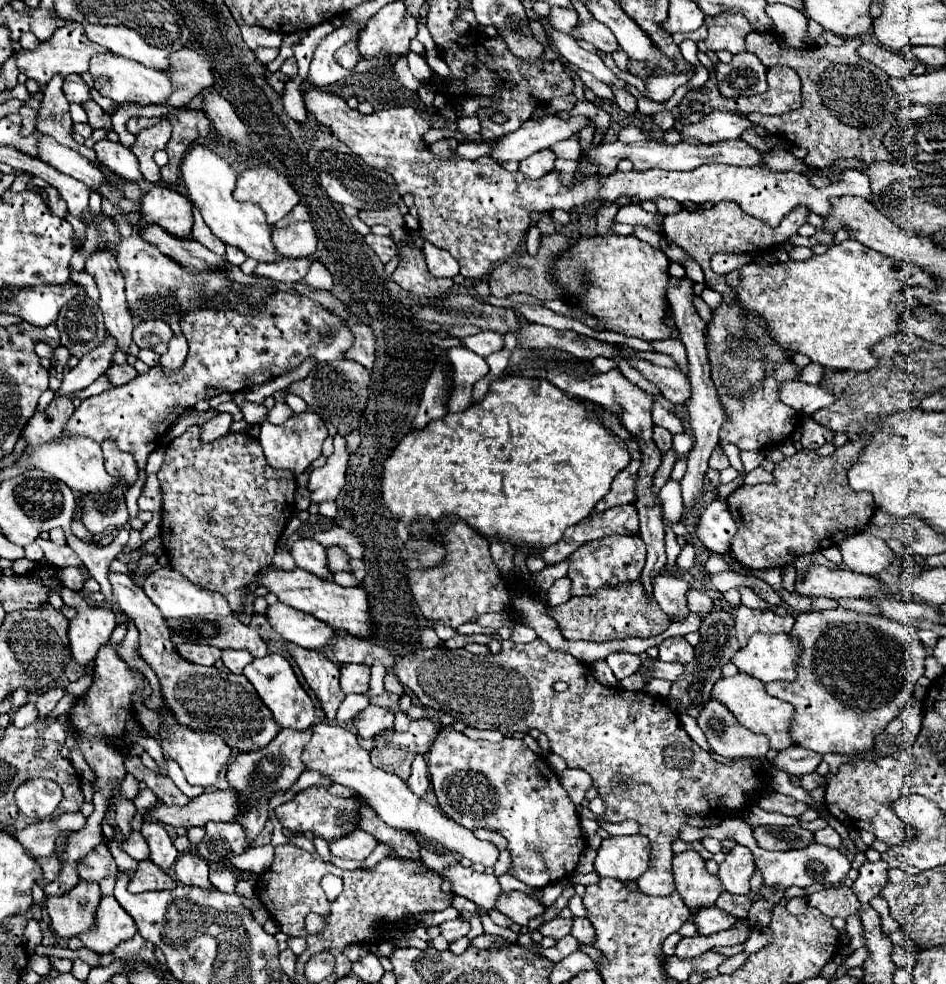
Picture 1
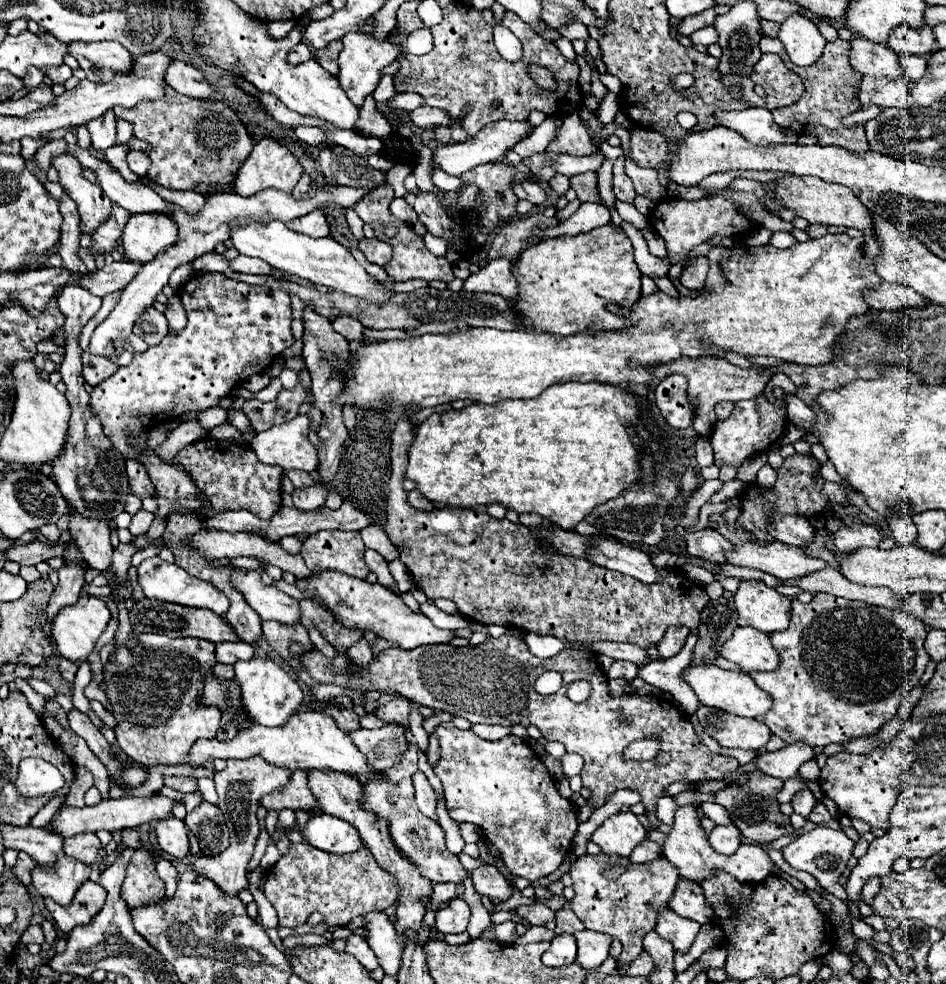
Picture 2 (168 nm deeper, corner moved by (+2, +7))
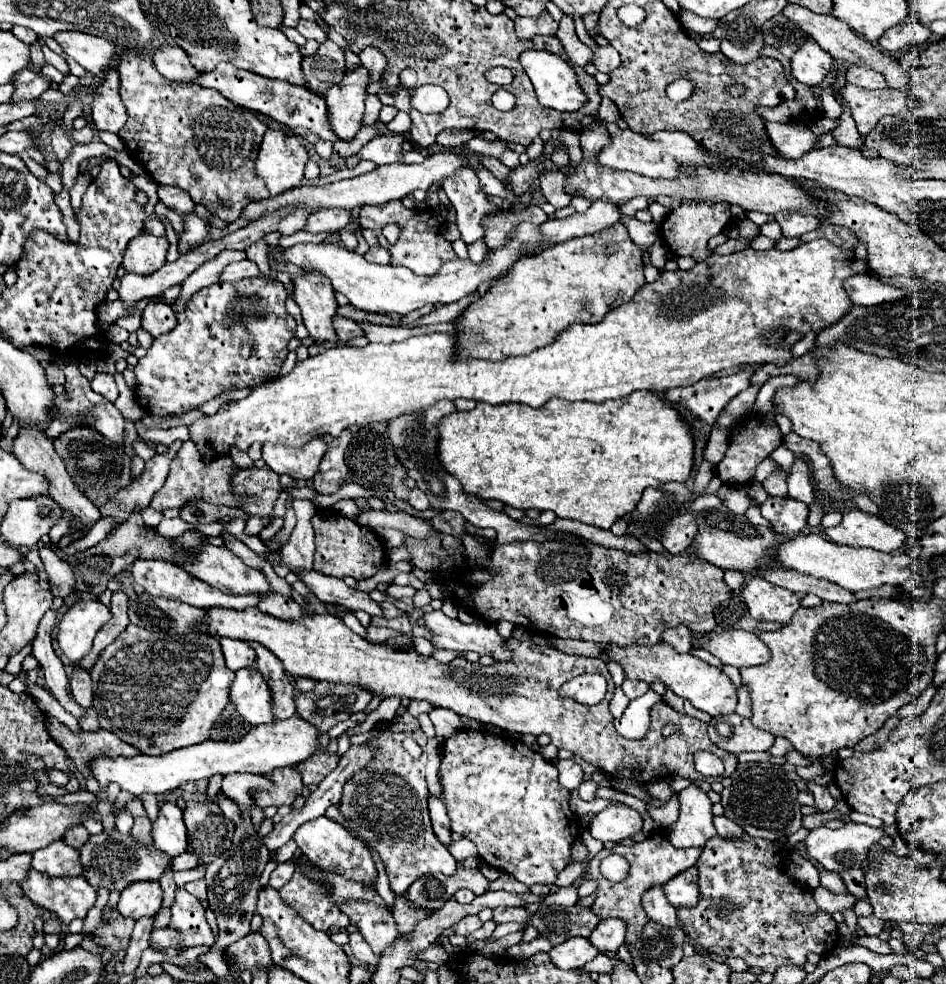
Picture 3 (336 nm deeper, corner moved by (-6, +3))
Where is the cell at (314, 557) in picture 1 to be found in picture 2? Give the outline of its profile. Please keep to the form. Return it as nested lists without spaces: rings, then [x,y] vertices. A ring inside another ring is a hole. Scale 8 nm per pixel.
[[[285,536],[285,538],[281,538],[279,544],[289,554],[299,554],[301,552],[301,546],[303,546],[303,542],[297,536]]]

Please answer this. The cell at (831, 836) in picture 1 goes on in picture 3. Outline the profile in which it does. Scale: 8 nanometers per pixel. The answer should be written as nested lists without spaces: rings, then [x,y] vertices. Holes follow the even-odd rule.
[[[811,782],[811,784],[807,784],[807,786],[809,786],[809,790],[813,792],[813,796],[815,796],[815,806],[817,806],[819,810],[823,810],[823,812],[833,810],[833,806],[837,804],[837,800],[829,794],[827,786],[821,786],[821,784],[815,784],[815,782]]]

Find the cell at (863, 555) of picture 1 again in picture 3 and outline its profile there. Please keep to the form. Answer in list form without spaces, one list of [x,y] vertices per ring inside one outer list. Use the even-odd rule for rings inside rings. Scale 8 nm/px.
[[[857,508],[845,512],[841,524],[827,528],[825,534],[831,542],[837,544],[861,546],[861,548],[865,546],[889,554],[897,552],[905,542],[903,530],[897,530],[891,524],[883,522],[879,516],[871,516]]]

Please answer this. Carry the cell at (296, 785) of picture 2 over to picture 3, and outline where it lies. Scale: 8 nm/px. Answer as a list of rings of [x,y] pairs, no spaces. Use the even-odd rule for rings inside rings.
[[[277,768],[277,772],[269,772],[269,780],[273,780],[273,788],[257,792],[255,796],[255,804],[261,808],[293,804],[303,792],[303,782],[295,768]]]

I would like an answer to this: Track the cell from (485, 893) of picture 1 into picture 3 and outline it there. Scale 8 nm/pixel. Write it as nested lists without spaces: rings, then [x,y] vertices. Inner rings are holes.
[[[377,726],[377,730],[379,736],[367,740],[367,744],[375,748],[377,756],[357,772],[357,776],[349,778],[337,808],[349,822],[349,830],[379,854],[393,894],[403,896],[419,876],[431,872],[453,874],[457,862],[437,840],[431,828],[427,810],[429,792],[425,782],[425,754],[413,758],[403,748],[405,738],[413,738],[421,748],[425,748],[427,736],[421,730],[391,732],[387,726]]]

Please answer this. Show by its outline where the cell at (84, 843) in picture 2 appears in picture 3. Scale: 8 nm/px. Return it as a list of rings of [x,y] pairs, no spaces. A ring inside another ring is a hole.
[[[75,824],[75,826],[65,834],[65,842],[67,842],[69,846],[73,846],[75,850],[79,850],[81,844],[83,844],[87,838],[89,838],[89,832],[83,828],[83,824]]]

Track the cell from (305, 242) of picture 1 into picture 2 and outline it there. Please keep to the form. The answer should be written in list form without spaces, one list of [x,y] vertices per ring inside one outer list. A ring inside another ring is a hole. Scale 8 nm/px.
[[[315,210],[315,212],[309,212],[309,216],[301,216],[297,220],[291,220],[287,222],[291,230],[295,232],[303,232],[303,234],[309,234],[313,238],[323,238],[323,236],[329,236],[329,226],[327,226],[327,220],[323,216],[323,212]]]

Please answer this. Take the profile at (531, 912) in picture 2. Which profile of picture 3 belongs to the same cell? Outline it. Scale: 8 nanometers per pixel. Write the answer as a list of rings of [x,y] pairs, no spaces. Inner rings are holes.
[[[495,908],[493,910],[493,922],[519,922],[527,924],[529,922],[529,912],[525,908]]]

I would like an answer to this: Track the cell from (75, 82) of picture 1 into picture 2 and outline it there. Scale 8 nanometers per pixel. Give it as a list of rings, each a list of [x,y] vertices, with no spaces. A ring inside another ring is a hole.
[[[63,64],[61,68],[51,68],[51,70],[47,70],[45,74],[47,74],[53,82],[57,82],[57,84],[65,84],[65,82],[73,76],[73,70]]]

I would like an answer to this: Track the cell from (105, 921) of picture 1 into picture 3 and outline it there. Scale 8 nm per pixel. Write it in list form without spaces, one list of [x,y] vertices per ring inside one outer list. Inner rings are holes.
[[[29,868],[29,878],[23,880],[19,886],[23,888],[25,896],[33,900],[35,906],[43,906],[65,924],[75,918],[85,918],[87,910],[97,900],[95,890],[83,876],[63,876],[53,880]]]

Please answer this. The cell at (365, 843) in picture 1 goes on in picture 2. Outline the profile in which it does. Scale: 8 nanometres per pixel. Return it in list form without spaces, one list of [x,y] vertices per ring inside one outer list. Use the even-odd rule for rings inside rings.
[[[329,814],[311,816],[309,824],[301,830],[301,834],[311,846],[325,852],[333,852],[333,854],[355,852],[363,846],[357,828]]]

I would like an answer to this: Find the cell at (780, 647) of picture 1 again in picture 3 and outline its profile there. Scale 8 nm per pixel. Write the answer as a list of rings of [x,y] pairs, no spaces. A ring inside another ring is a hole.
[[[711,630],[705,634],[693,632],[693,642],[697,640],[703,640],[701,648],[717,656],[723,664],[737,668],[765,664],[771,656],[769,648],[757,638],[757,634],[743,630]]]

